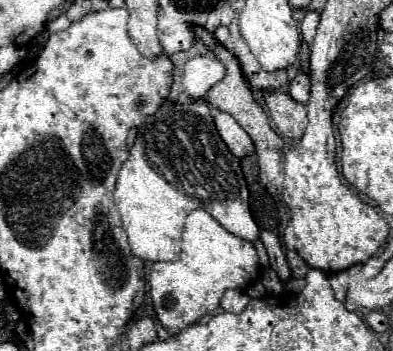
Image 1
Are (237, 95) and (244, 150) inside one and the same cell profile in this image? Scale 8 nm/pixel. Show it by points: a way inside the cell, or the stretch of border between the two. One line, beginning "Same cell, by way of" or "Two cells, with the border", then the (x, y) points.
Two cells, with the border (214, 110), (227, 112), (234, 117), (234, 120), (252, 138), (255, 153)

